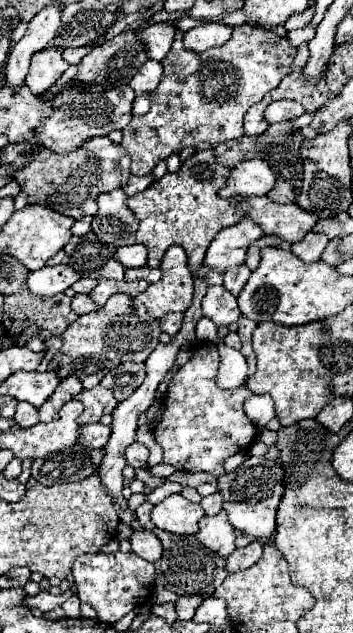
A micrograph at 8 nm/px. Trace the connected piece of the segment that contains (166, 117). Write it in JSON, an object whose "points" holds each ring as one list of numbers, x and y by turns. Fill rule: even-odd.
{"points":[[251,24,233,28,227,44,201,54,185,50,183,34,177,32,169,54,161,60,165,72,161,84,151,92,151,110,135,116,123,130,121,146,131,156,131,174,147,176,161,160,189,146,241,138,245,112,279,86,291,72,295,54,297,50,285,36]]}

